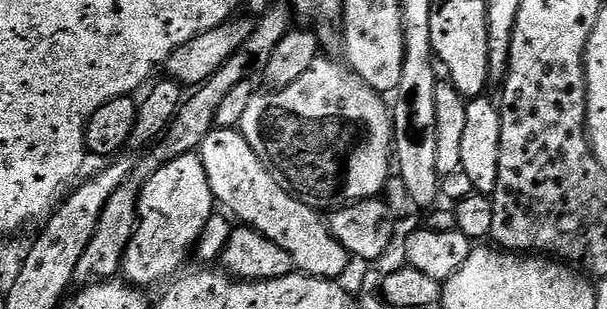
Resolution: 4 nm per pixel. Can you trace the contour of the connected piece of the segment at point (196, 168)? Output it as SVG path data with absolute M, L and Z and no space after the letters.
M197 153L185 154L161 166L142 186L142 194L138 198L138 227L122 261L121 273L125 281L139 288L151 288L157 282L172 277L185 264L186 257L189 254L191 257L215 210L216 199L208 184L208 172L204 172L204 164Z

